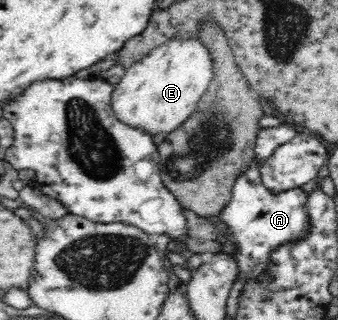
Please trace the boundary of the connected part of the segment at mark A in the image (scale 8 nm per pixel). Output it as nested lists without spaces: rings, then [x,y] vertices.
[[[287,124],[275,128],[262,128],[257,135],[257,146],[254,160],[242,176],[238,176],[232,189],[232,198],[218,215],[219,221],[227,226],[224,229],[225,239],[235,246],[232,258],[238,266],[237,279],[242,279],[244,285],[248,282],[261,282],[267,278],[270,254],[281,245],[305,240],[311,225],[307,210],[307,188],[296,188],[273,195],[263,184],[261,165],[269,159],[273,151],[284,143],[288,143],[297,133]]]

